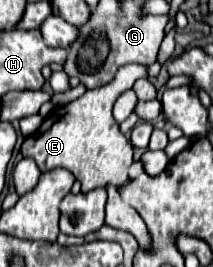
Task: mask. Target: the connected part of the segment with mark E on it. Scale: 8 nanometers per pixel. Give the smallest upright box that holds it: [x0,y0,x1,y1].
[21,63,151,251]

